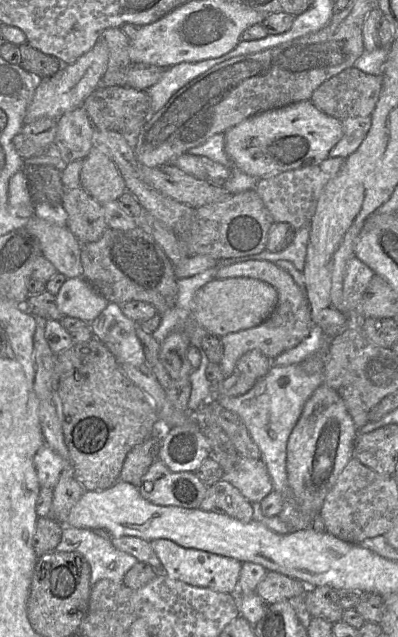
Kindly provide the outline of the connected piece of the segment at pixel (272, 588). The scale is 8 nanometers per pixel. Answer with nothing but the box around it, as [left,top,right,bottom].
[255,571,307,604]

